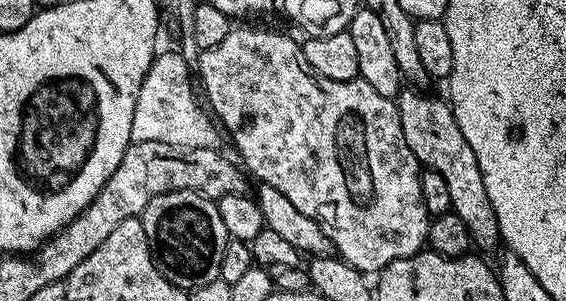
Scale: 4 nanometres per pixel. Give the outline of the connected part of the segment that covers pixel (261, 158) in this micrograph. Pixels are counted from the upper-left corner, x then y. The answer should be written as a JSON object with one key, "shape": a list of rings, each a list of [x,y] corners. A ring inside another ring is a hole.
{"shape":[[[233,27],[226,35],[226,39],[222,39],[222,43],[218,43],[218,47],[210,47],[201,52],[198,76],[200,76],[201,83],[204,84],[204,93],[208,96],[207,104],[210,109],[210,104],[212,104],[211,112],[214,114],[215,120],[221,126],[224,124],[228,128],[228,133],[232,136],[237,151],[240,152],[239,160],[242,162],[243,168],[253,178],[256,176],[257,182],[270,187],[278,187],[278,191],[282,191],[286,195],[286,199],[290,199],[290,203],[294,203],[294,207],[298,207],[298,211],[302,211],[302,215],[310,215],[310,219],[314,219],[318,223],[318,227],[322,227],[322,231],[326,231],[326,235],[336,244],[336,253],[343,260],[348,261],[365,275],[376,275],[387,265],[394,263],[394,259],[406,259],[425,248],[430,214],[426,211],[420,190],[422,166],[416,160],[414,151],[410,151],[410,147],[406,147],[406,135],[402,135],[402,123],[393,98],[378,95],[378,91],[374,91],[374,87],[370,87],[370,83],[359,79],[335,81],[319,77],[312,72],[310,63],[306,63],[306,55],[299,40],[296,42],[294,38],[287,37],[284,33],[271,33],[268,29]]]}

